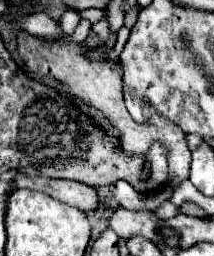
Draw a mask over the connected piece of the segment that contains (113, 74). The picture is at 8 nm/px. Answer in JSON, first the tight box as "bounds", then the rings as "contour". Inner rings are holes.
{"bounds":[16,32,190,188],"contour":[[[18,32],[16,34],[16,48],[18,56],[22,58],[26,72],[30,78],[44,82],[44,84],[54,84],[58,92],[64,96],[70,96],[72,102],[82,110],[88,112],[88,106],[98,108],[112,124],[112,130],[122,138],[122,146],[126,148],[128,154],[144,154],[146,148],[150,148],[152,142],[164,142],[168,148],[168,164],[170,164],[170,176],[168,176],[168,186],[174,188],[182,180],[188,178],[190,170],[190,150],[184,138],[184,132],[174,126],[170,120],[162,118],[154,108],[146,106],[144,114],[148,116],[150,122],[138,124],[132,120],[132,116],[126,112],[124,106],[124,90],[122,90],[122,66],[110,64],[108,60],[94,62],[88,58],[88,48],[84,44],[72,42],[68,36],[62,36],[58,40],[42,40],[38,36],[32,36],[28,32]]]}

